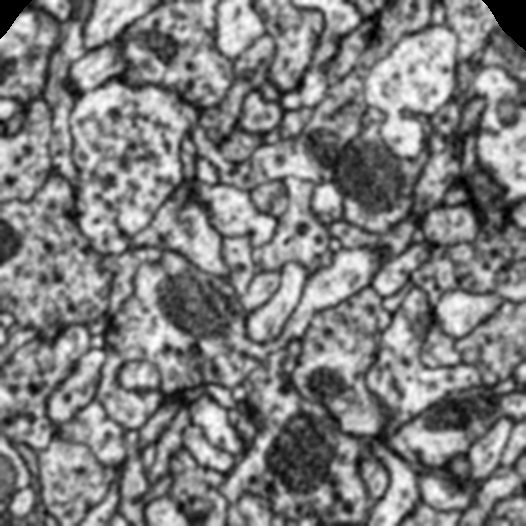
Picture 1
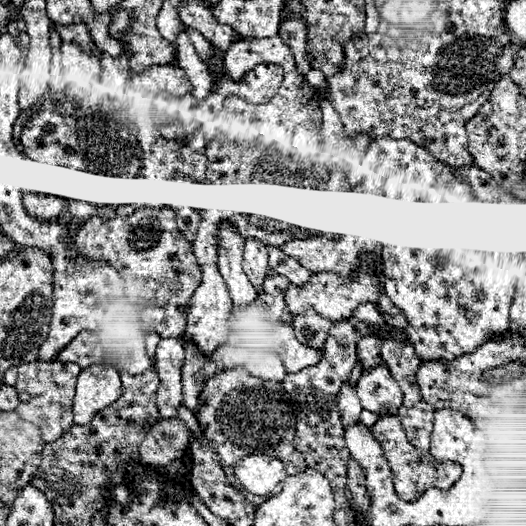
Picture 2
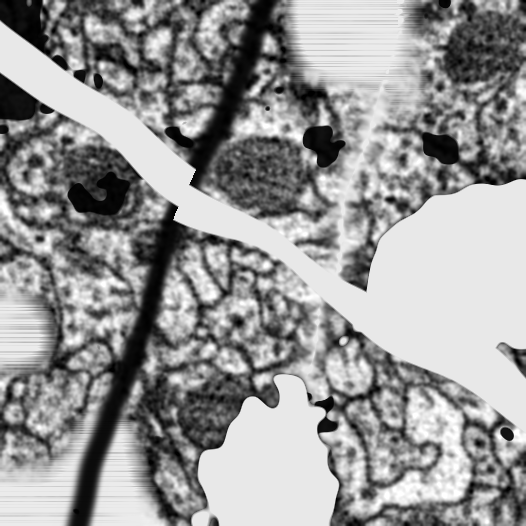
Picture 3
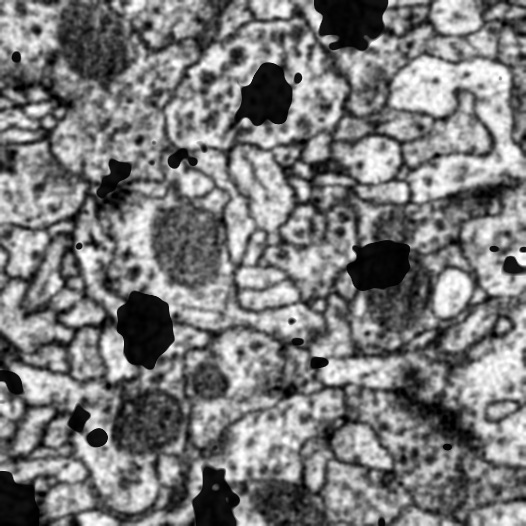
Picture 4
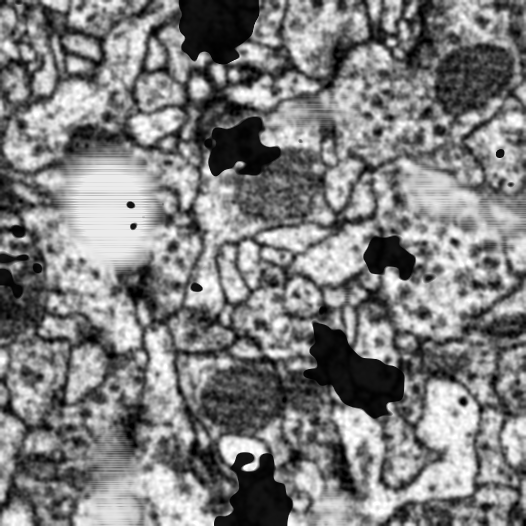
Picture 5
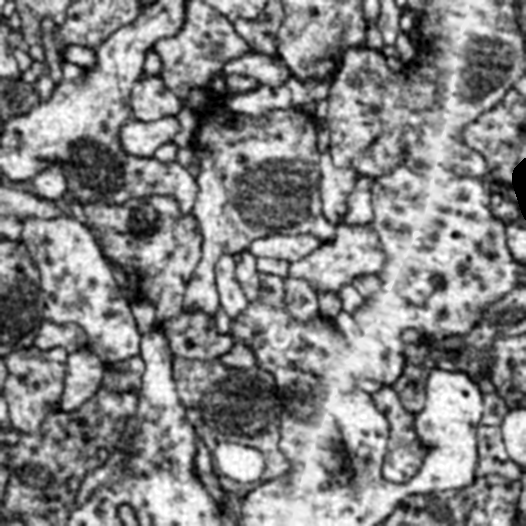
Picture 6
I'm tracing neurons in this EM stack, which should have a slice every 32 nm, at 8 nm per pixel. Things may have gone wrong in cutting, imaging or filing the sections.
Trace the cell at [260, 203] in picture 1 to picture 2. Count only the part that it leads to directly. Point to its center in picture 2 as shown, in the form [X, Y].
[310, 331]

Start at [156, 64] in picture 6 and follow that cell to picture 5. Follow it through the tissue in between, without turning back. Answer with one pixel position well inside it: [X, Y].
[156, 60]

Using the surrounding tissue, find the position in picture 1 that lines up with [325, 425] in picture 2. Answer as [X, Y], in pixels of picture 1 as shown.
[327, 123]

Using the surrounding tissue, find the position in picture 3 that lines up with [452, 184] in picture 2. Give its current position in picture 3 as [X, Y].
[458, 178]

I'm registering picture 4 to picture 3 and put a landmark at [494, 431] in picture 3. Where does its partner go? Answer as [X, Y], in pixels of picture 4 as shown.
[442, 29]

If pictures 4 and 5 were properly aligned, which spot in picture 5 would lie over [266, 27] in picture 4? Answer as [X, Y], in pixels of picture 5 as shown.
[499, 251]

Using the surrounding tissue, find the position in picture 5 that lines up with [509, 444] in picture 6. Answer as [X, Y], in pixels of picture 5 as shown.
[507, 452]

